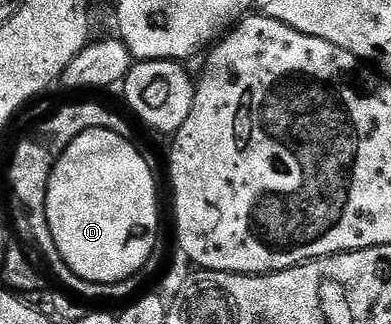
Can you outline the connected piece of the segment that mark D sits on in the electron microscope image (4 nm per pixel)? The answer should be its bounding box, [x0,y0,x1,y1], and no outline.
[45,130,161,286]

